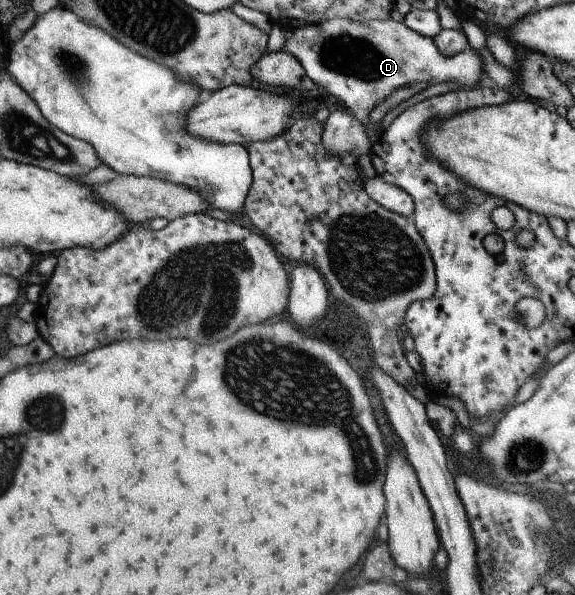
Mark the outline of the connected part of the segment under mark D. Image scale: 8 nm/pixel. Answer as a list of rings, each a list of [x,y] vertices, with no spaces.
[[[331,17],[315,24],[298,26],[293,30],[284,31],[283,36],[283,50],[298,60],[306,77],[342,101],[346,109],[350,109],[350,115],[361,124],[368,120],[369,111],[374,105],[382,102],[386,96],[395,94],[399,88],[409,88],[410,85],[420,82],[428,82],[431,85],[442,83],[442,81],[454,81],[460,89],[472,89],[472,85],[478,83],[480,75],[484,74],[482,63],[472,48],[466,47],[464,51],[452,57],[441,56],[433,44],[433,40],[408,29],[402,22],[395,22],[390,18],[350,21],[346,18]]]

